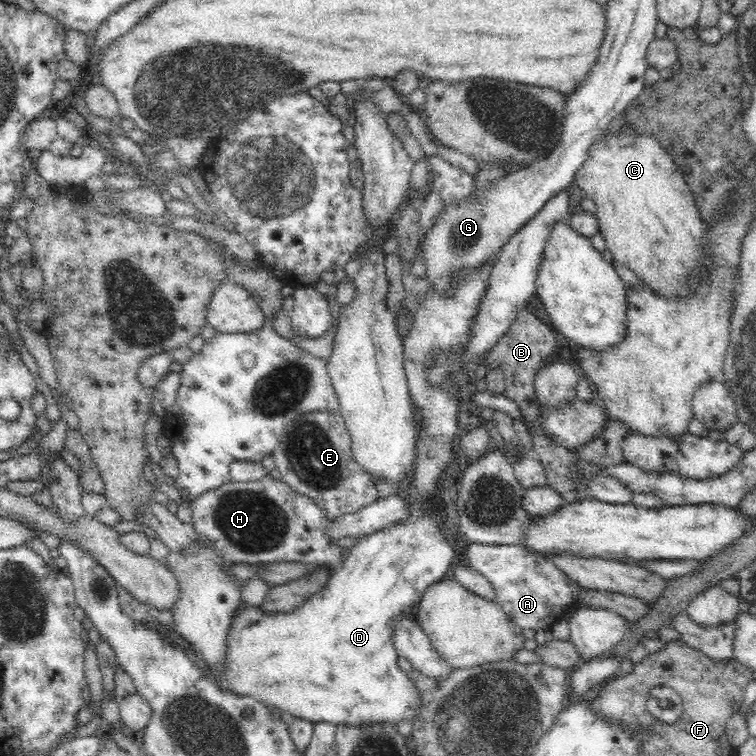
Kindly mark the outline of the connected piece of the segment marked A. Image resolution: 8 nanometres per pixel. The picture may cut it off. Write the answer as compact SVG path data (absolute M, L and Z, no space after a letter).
M469 542L467 554L470 567L493 586L495 603L521 630L544 630L552 626L568 606L576 605L575 600L581 589L579 584L562 575L544 554L530 550L526 545Z

